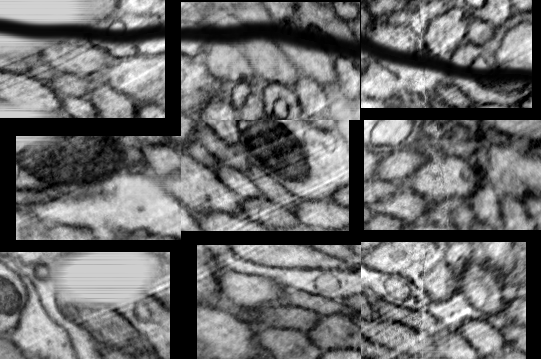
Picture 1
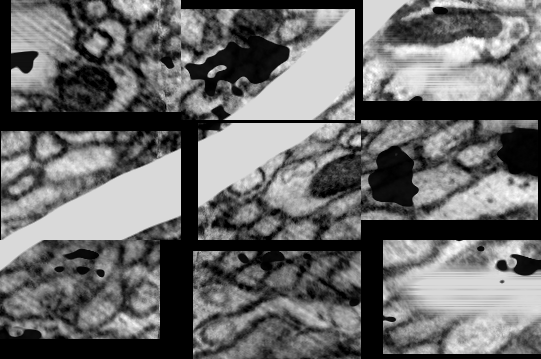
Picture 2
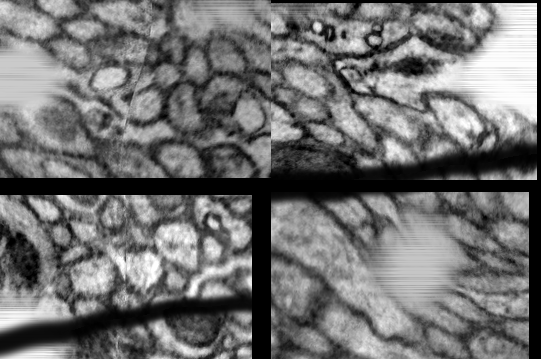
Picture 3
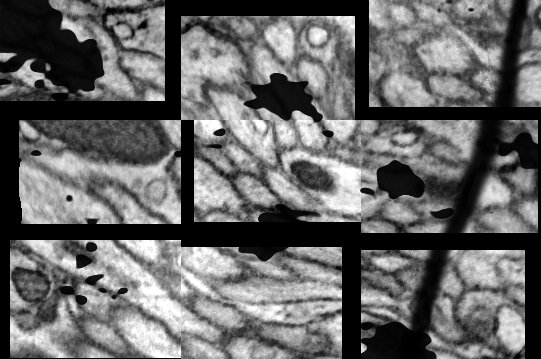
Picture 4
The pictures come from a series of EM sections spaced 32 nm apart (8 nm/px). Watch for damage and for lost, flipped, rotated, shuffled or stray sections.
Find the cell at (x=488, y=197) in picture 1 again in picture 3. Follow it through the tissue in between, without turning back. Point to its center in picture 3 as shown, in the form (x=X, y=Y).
(x=176, y=47)

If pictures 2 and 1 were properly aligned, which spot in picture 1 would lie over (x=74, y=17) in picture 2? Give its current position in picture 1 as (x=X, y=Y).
(x=498, y=38)

